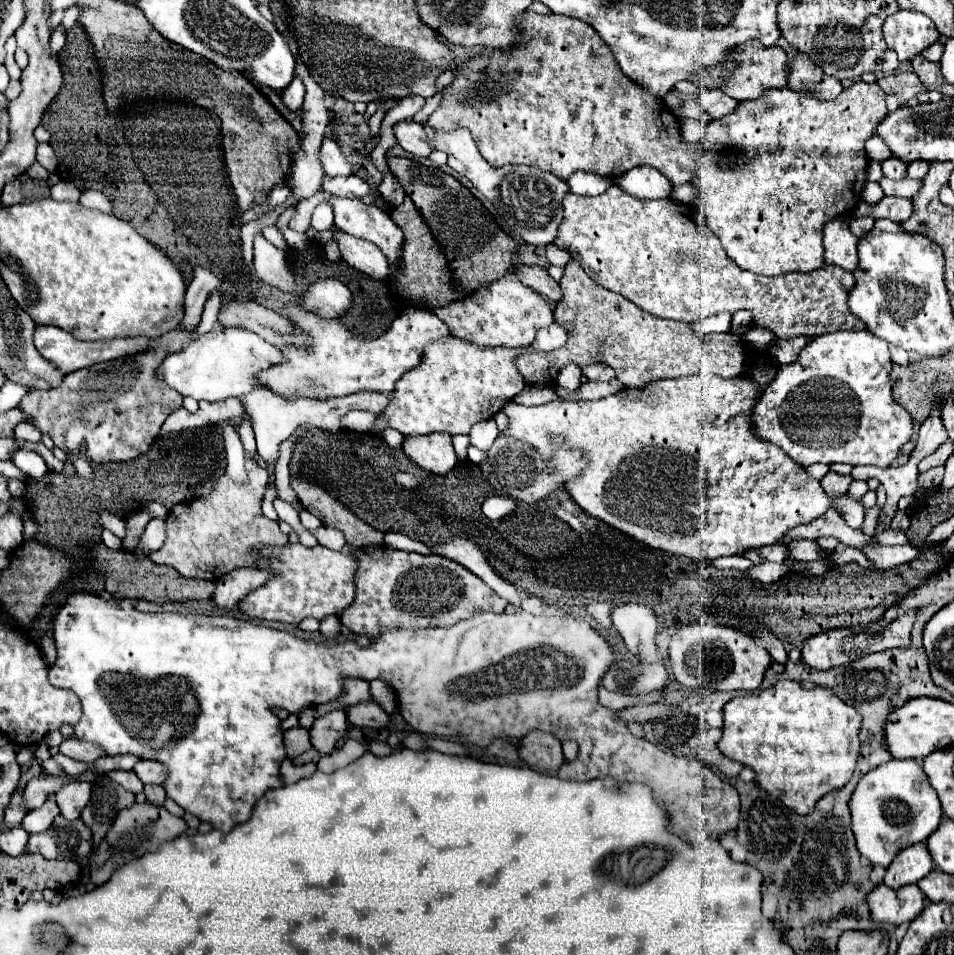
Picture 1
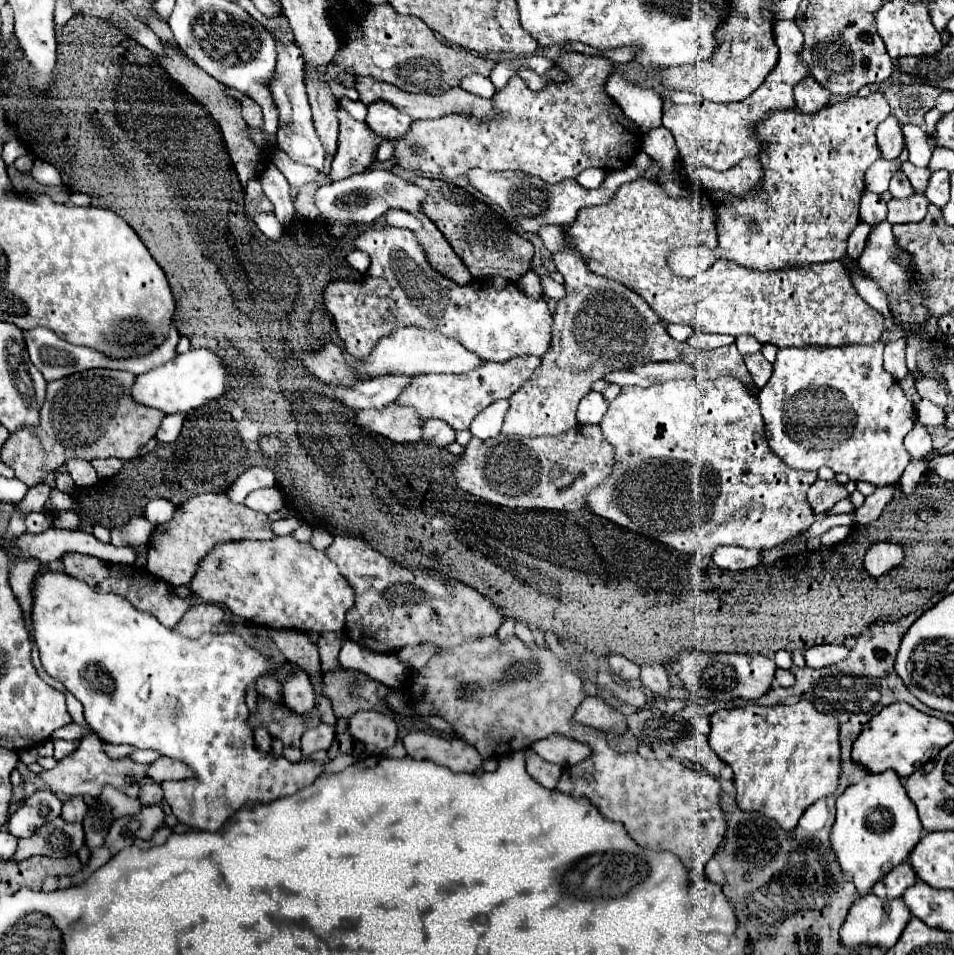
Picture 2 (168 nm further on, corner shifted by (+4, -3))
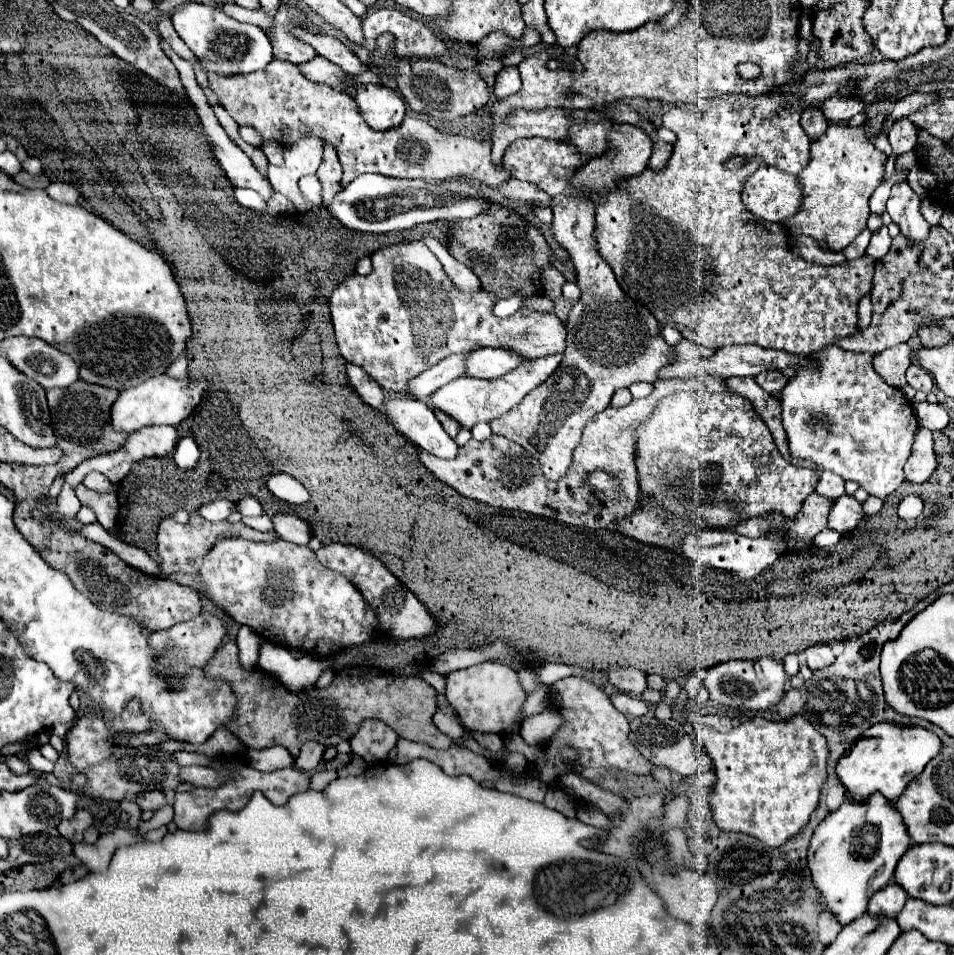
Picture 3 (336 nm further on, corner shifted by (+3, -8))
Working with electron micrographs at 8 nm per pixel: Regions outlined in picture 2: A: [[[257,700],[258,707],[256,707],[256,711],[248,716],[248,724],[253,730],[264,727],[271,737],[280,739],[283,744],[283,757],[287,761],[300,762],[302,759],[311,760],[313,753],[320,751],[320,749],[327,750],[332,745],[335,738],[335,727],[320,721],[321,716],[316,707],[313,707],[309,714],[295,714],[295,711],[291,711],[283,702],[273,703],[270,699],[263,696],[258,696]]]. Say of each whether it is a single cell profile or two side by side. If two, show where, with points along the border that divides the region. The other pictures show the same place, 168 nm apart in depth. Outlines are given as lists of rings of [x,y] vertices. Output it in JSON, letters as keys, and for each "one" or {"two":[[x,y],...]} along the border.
{"A":{"two":[[320,721],[318,724],[307,729],[300,737],[299,748],[303,758]]}}

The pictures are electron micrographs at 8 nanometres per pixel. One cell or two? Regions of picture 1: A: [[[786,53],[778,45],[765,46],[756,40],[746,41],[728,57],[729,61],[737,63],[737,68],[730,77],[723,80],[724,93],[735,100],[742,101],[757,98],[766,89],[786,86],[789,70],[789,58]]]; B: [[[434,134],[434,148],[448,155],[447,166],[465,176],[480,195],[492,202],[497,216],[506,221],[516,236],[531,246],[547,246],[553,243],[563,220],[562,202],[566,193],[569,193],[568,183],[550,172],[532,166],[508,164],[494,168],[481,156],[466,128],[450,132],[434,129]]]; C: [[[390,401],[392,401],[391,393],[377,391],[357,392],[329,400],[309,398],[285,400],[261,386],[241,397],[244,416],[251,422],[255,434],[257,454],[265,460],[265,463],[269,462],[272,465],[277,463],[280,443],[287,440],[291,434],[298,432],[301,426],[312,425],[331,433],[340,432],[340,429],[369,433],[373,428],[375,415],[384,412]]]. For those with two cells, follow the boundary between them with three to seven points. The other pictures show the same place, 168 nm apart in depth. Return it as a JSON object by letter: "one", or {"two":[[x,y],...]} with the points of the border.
{"A":"one","B":"one","C":{"two":[[374,415],[370,411],[363,409],[350,409],[339,420],[341,428]]}}

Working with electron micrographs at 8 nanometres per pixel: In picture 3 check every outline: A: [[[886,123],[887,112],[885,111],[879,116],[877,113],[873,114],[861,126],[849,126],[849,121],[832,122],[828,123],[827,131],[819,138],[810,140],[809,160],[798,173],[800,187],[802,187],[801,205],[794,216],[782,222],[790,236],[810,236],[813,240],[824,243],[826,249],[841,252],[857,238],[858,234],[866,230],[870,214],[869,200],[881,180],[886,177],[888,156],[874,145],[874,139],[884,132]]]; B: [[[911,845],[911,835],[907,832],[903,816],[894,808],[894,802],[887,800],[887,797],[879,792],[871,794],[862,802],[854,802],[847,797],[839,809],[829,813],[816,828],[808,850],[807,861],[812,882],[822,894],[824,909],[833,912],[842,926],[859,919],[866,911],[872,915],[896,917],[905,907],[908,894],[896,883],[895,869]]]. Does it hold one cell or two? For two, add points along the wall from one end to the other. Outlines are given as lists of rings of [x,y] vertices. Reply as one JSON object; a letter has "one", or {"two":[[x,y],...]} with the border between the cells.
{"A":"one","B":{"two":[[894,880],[876,891],[868,899],[868,910]]}}

